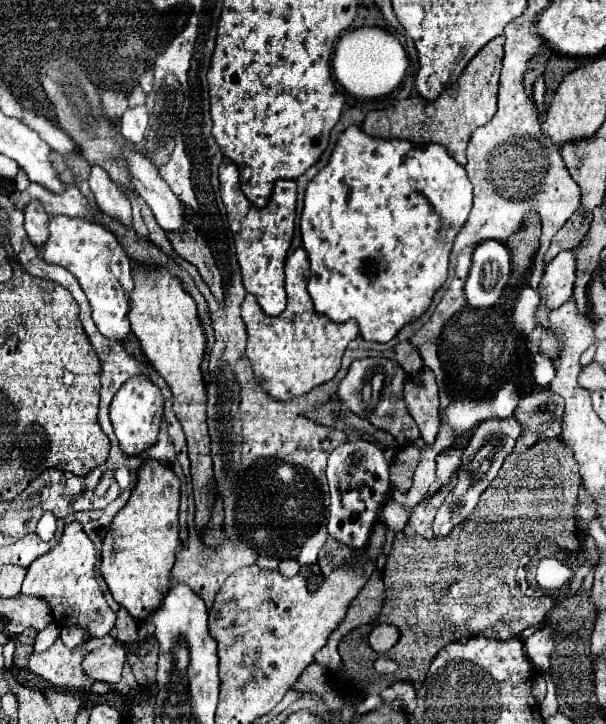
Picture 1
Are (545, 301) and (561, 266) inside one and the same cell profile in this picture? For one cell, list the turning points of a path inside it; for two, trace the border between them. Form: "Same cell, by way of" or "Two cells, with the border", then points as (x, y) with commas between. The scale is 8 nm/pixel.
Same cell, by way of (553, 284)

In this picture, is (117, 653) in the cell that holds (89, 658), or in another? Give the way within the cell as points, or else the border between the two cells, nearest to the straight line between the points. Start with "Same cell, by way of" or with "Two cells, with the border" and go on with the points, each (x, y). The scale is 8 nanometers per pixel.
Same cell, by way of (103, 659)

